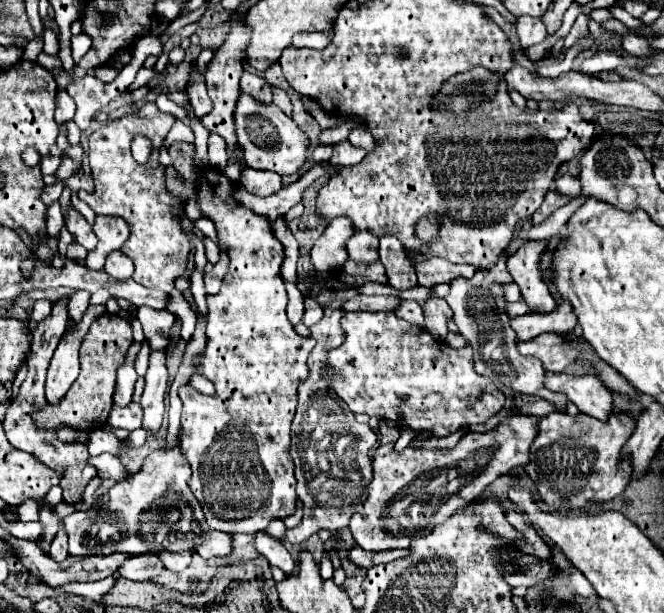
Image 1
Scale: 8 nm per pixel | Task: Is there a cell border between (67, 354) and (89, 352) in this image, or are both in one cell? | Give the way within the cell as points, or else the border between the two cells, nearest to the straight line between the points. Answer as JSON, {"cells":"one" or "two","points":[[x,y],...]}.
{"cells":"two","points":[[48,402],[57,404],[77,380],[80,372],[79,350],[85,335]]}

